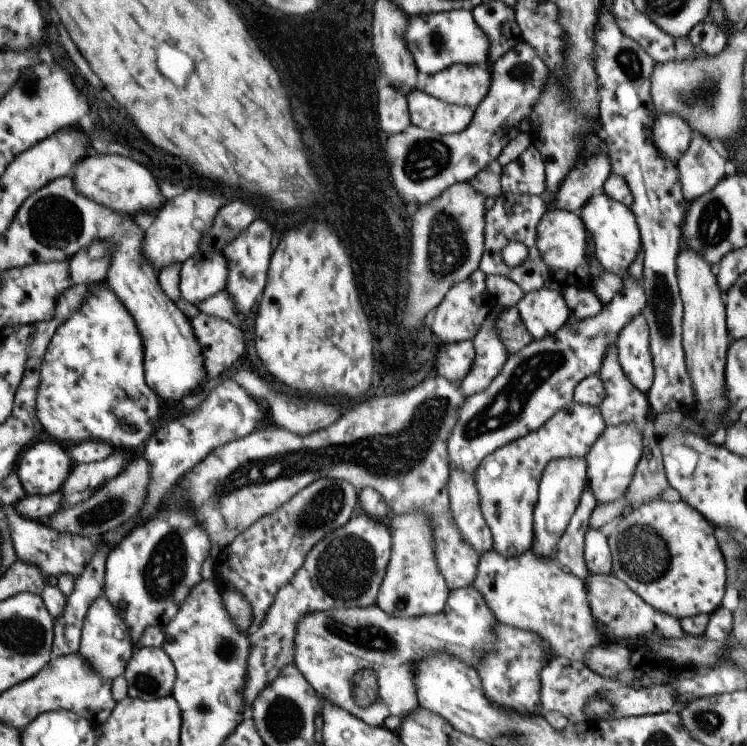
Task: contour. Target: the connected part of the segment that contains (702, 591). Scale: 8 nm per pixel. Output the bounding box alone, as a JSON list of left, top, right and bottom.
[607,497,725,619]

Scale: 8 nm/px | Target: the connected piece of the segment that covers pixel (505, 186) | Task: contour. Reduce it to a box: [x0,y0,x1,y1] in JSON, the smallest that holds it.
[499,144,545,196]

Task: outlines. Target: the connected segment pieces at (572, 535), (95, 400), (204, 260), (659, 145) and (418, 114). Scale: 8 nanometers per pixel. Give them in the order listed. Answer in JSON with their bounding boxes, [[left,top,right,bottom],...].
[[555,487,596,581],[35,288,161,451],[178,252,227,304],[651,114,691,161],[406,87,474,135]]

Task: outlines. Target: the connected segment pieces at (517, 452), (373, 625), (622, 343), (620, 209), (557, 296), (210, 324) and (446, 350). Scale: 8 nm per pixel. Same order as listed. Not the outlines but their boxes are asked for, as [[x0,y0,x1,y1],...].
[[472,400,605,558],[293,588,498,727],[614,313,652,395],[578,194,641,278],[515,287,568,340],[189,312,243,381],[433,341,474,383]]

